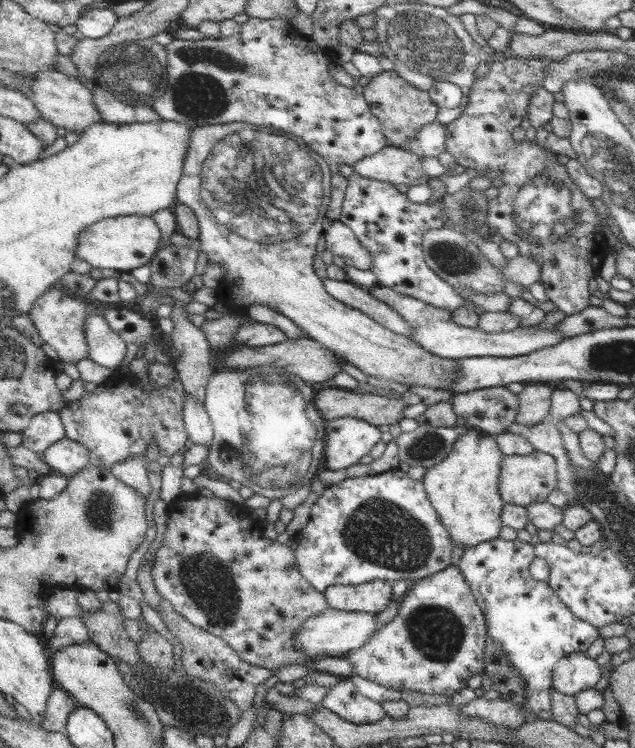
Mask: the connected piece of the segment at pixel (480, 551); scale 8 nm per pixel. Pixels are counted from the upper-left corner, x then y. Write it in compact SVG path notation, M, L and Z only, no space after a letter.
M498 538L466 547L458 569L462 570L485 614L489 638L499 646L511 667L518 671L526 687L527 710L548 721L553 715L551 692L556 663L567 654L586 652L599 637L599 632L592 624L576 618L547 582L532 578L529 567L536 558L532 544Z

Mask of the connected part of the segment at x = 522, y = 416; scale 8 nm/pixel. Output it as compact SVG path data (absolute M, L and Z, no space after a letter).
M544 383L525 384L517 394L519 407L515 422L523 425L540 423L552 410L553 391Z

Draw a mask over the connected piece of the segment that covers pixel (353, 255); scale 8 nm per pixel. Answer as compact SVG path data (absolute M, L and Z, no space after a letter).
M335 220L326 228L324 235L327 249L333 256L340 257L345 267L354 266L358 270L368 270L373 263L372 255L358 242L356 235L342 221Z

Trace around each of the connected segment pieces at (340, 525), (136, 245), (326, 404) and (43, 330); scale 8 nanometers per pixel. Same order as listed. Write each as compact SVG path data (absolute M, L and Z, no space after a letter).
M399 468L378 475L344 479L335 485L324 488L322 494L319 495L317 503L311 509L308 523L301 530L293 541L295 552L297 553L298 565L300 566L302 577L320 593L325 593L328 588L336 585L366 584L372 582L372 580L390 580L391 582L406 580L409 583L413 583L421 579L426 579L428 576L437 575L438 572L452 565L454 540L450 537L448 528L441 523L440 516L437 515L436 509L429 500L428 493L425 491L424 482L408 477L408 473Z
M128 215L102 219L81 232L75 248L75 258L88 262L92 269L128 272L149 264L161 248L160 240L160 229L151 216Z
M336 386L320 390L312 403L325 421L352 416L378 427L396 424L408 406L403 400L394 400L384 394L358 393Z
M55 286L45 292L34 303L28 315L37 327L41 340L56 350L58 361L70 364L77 364L84 358L89 358L89 344L86 344L86 322L89 308L78 298L62 291L62 288Z

